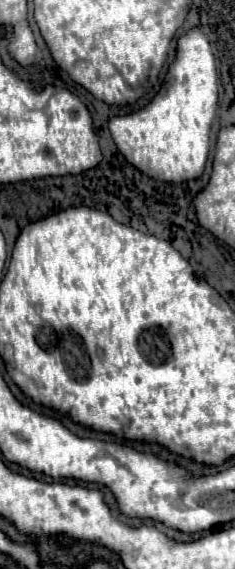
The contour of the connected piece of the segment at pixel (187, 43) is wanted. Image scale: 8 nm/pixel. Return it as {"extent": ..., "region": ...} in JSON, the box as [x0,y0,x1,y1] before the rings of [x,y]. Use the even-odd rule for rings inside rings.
{"extent":[108,27,218,183],"region":[[[194,27],[178,37],[176,59],[168,71],[160,90],[146,107],[128,115],[118,115],[108,121],[112,139],[118,151],[146,175],[182,183],[202,175],[208,159],[208,135],[216,115],[218,87],[216,87],[216,65],[208,37],[200,27]]]}

